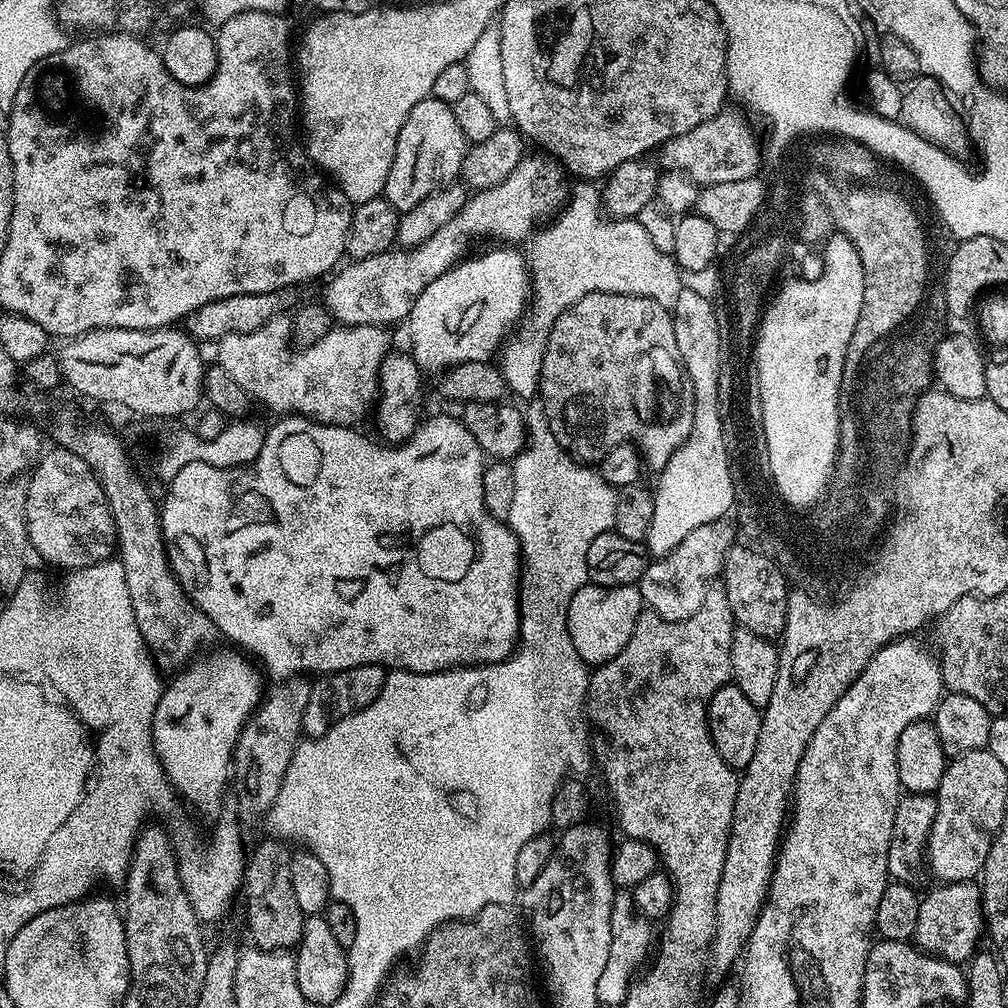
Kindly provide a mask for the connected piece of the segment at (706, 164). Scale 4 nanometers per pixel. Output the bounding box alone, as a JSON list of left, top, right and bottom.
[658,110,760,186]

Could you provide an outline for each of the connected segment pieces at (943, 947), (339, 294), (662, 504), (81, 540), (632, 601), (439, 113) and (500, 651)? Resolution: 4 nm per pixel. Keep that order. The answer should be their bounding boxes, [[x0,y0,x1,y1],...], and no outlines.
[[914,880,985,965],[322,154,570,326],[646,287,736,558],[24,446,117,570],[568,582,641,666],[383,96,466,214],[160,415,522,682]]

